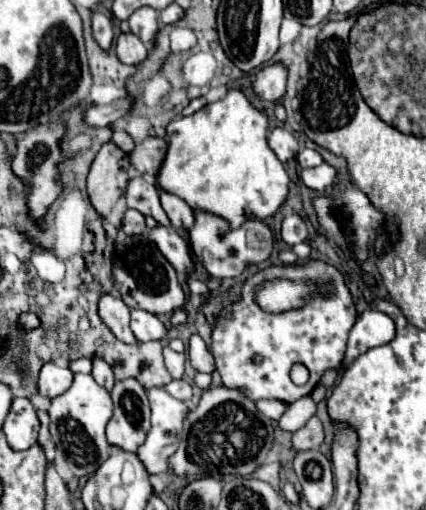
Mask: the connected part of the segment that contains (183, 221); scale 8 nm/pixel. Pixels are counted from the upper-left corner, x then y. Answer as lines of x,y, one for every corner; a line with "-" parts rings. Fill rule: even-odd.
159,192
161,196
161,206
163,210
167,212
169,220
171,220
171,226
177,228
177,230
191,230
193,224
195,224
195,214
193,210
187,206
185,200
173,196
173,194
167,194
167,192

